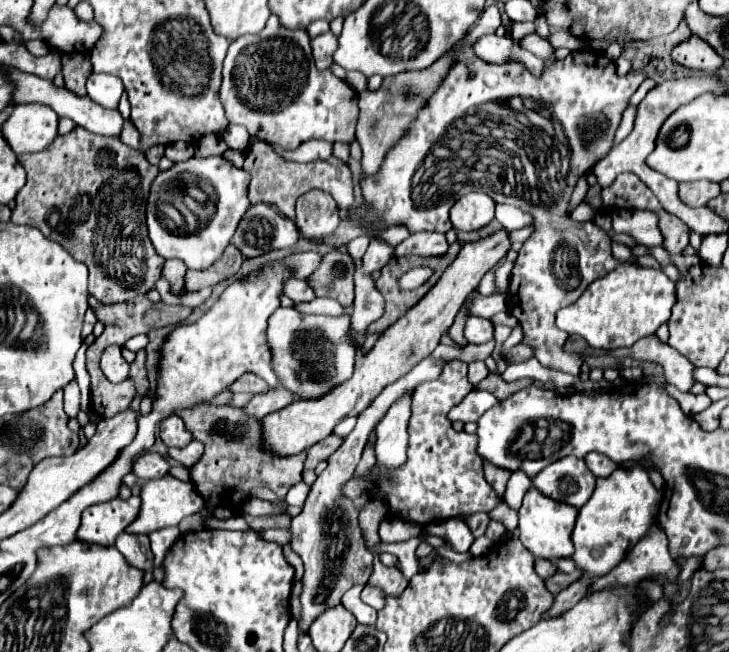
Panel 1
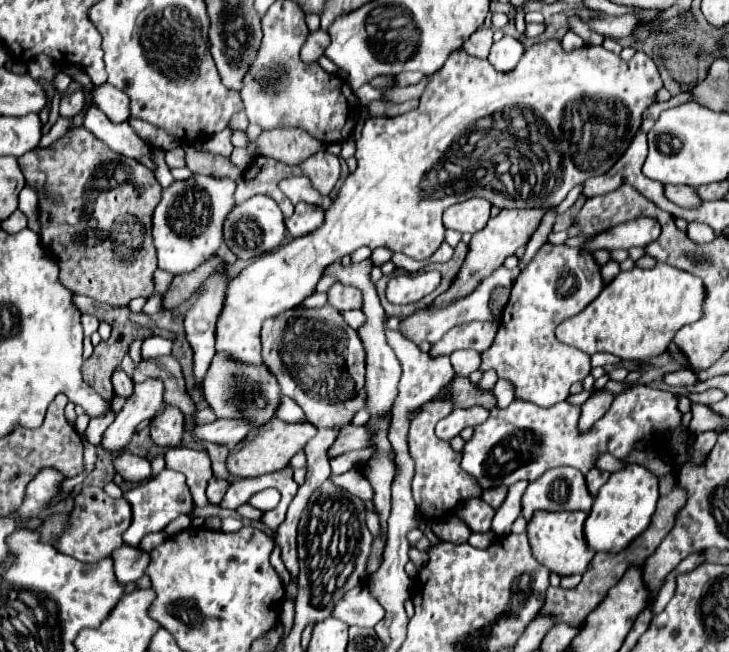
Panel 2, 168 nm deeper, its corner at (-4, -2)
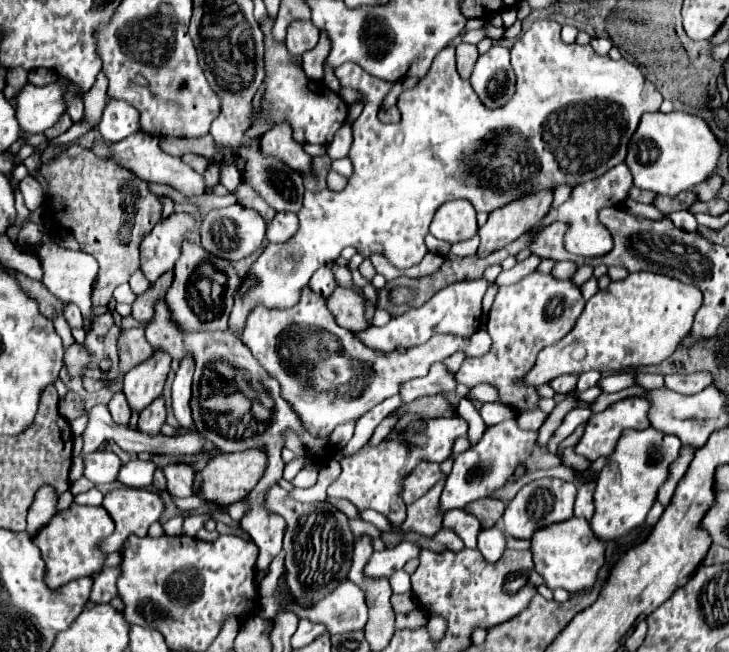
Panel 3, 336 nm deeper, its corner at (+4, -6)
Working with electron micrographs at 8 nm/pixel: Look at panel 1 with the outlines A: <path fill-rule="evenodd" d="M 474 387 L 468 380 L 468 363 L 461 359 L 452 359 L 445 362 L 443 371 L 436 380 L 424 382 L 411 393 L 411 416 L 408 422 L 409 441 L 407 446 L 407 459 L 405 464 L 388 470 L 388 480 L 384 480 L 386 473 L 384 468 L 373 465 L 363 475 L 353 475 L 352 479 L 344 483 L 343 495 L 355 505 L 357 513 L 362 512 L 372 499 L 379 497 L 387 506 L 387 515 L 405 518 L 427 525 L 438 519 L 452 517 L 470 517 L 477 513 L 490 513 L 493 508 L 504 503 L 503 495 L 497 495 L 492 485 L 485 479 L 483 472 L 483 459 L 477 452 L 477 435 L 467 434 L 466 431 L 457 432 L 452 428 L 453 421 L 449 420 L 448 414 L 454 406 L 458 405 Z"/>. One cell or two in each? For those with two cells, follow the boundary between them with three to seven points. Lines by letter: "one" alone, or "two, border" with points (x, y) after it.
A: one

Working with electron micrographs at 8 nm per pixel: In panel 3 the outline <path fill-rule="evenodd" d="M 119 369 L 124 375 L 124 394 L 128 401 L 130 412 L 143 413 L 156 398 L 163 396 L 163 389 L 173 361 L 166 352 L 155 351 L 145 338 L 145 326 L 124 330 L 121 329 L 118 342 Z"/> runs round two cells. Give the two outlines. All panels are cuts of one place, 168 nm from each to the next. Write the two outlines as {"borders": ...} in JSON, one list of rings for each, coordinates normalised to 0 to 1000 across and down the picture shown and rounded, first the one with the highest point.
{"borders":[[[[199,500],[180,506],[166,505],[160,528],[165,548],[163,566],[169,575],[193,558],[195,554],[203,554],[213,540],[199,518]]],[[[213,538],[209,549],[195,554],[170,575],[170,604],[178,632],[196,633],[214,610],[224,607],[224,597],[237,554],[228,540]]]]}

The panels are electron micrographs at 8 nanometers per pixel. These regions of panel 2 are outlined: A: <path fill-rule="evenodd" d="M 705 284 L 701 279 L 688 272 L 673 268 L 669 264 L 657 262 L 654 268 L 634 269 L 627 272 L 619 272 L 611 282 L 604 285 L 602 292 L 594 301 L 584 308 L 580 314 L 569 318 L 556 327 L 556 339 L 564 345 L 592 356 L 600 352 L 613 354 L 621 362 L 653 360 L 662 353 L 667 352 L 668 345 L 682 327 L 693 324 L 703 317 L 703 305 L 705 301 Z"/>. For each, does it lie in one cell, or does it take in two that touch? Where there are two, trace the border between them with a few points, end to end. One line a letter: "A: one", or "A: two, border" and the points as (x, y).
A: one

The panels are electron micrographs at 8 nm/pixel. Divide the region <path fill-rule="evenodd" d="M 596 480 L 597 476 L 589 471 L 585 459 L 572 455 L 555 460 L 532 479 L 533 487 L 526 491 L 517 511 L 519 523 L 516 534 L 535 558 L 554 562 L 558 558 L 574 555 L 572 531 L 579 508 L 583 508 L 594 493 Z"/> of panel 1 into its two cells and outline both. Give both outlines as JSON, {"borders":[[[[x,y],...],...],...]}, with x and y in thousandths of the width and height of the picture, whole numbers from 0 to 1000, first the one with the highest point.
{"borders":[[[[785,698],[761,706],[730,735],[737,753],[791,781],[811,765],[818,736],[819,730],[808,722],[802,704]]],[[[727,747],[709,784],[712,802],[708,819],[711,819],[713,831],[726,847],[730,847],[734,856],[760,862],[765,856],[783,854],[789,845],[783,821],[789,810],[793,784],[794,781],[753,765],[753,761],[737,753],[734,747]]]]}

